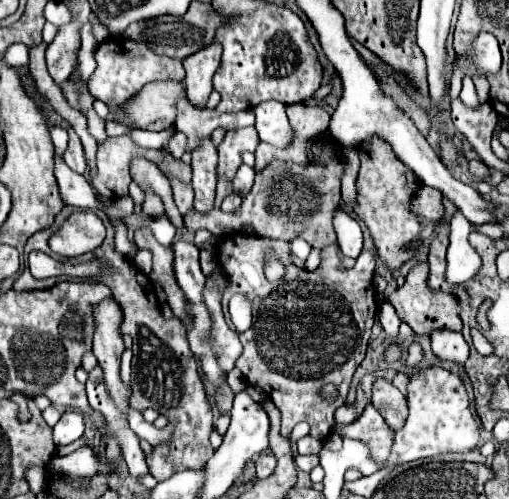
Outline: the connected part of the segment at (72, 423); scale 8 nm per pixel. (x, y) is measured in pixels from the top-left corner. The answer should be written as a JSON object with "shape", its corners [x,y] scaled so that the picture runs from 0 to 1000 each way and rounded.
{"shape":[[[132,822],[120,834],[120,842],[100,858],[104,862],[104,886],[108,886],[108,894],[147,886],[151,878],[163,874],[163,858],[167,858],[167,834],[159,826]]]}

